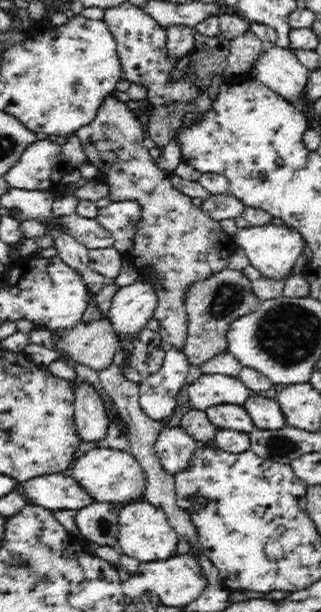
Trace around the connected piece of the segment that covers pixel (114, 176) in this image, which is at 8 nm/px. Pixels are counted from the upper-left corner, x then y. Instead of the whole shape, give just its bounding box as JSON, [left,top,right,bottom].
[75,93,238,350]

